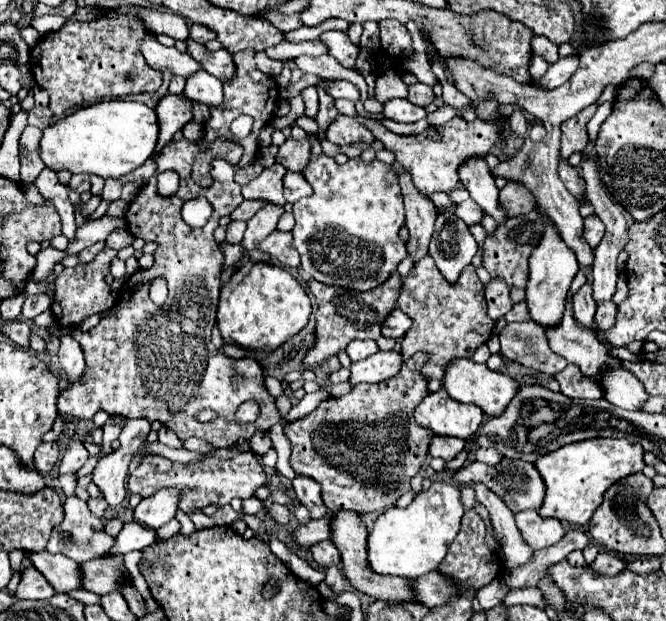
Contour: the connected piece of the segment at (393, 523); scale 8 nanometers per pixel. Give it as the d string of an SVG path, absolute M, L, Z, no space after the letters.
M433 482L429 490L419 492L407 508L389 508L373 524L367 536L367 562L377 574L391 574L401 578L423 576L441 564L449 544L461 528L461 492L455 484Z

